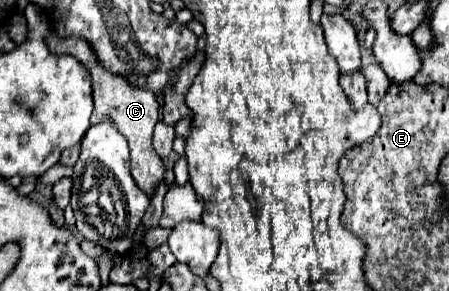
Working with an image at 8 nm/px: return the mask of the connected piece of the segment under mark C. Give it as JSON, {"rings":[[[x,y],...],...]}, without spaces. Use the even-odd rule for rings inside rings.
{"rings":[[[50,33],[46,37],[46,45],[48,45],[50,53],[74,55],[92,73],[92,87],[94,87],[92,123],[98,123],[104,117],[110,117],[118,125],[118,131],[124,133],[124,137],[128,139],[128,145],[130,145],[130,171],[132,171],[132,179],[136,181],[136,185],[148,197],[154,197],[154,191],[164,181],[164,173],[166,173],[166,165],[164,165],[162,157],[158,157],[158,153],[152,147],[152,133],[154,133],[154,125],[158,123],[158,109],[160,109],[154,93],[148,93],[146,89],[132,87],[126,79],[114,77],[112,73],[106,73],[98,65],[98,61],[94,61],[94,53],[90,53],[90,45],[86,45],[86,41],[82,41],[80,37],[66,37],[66,39],[62,39],[56,33]]]}

